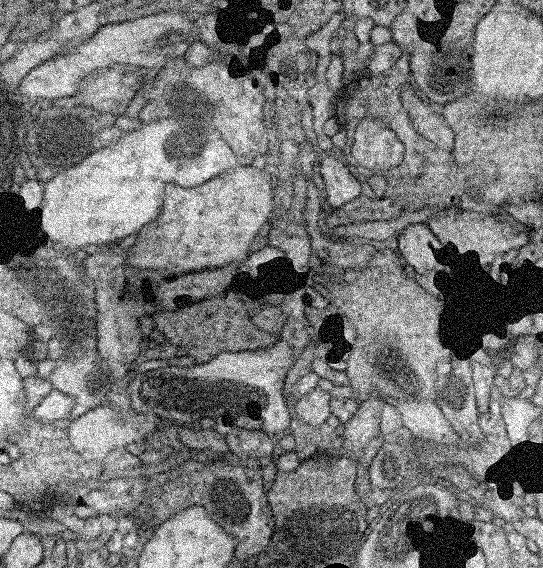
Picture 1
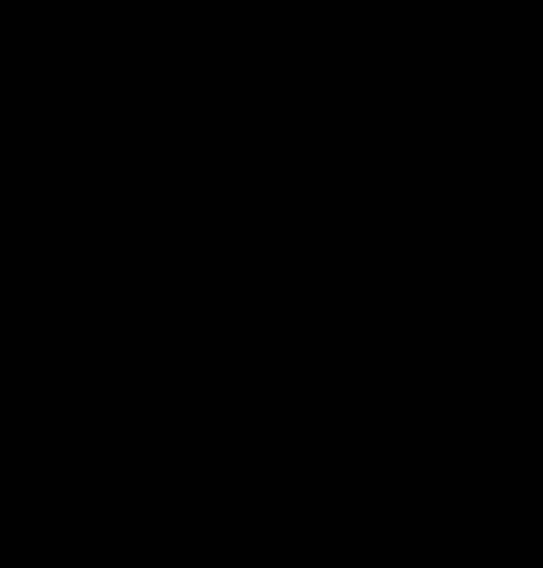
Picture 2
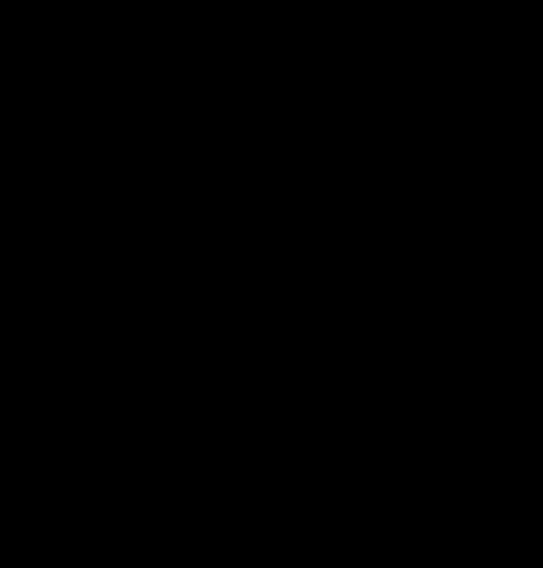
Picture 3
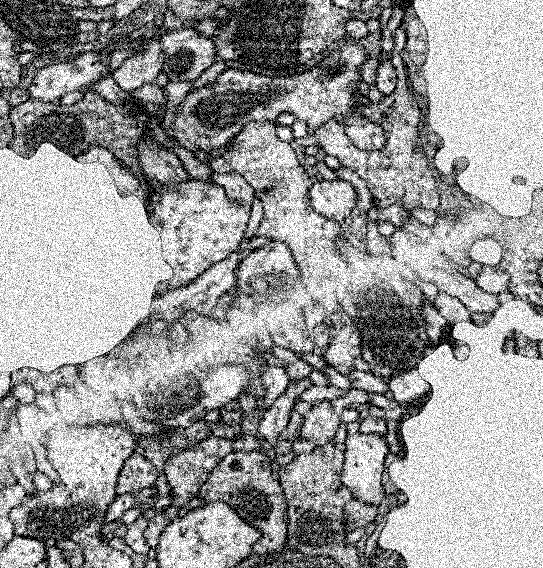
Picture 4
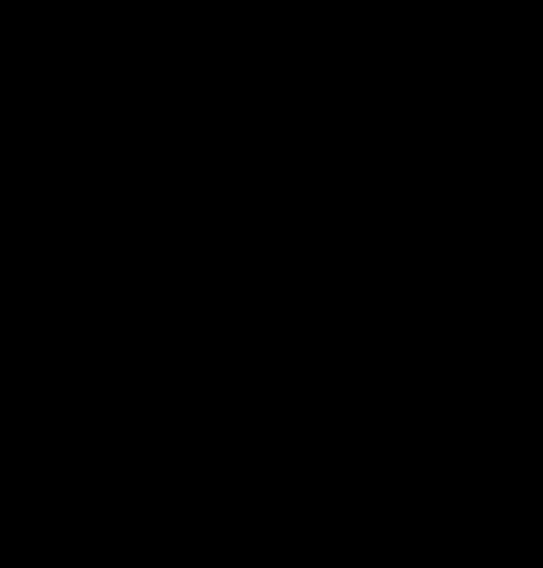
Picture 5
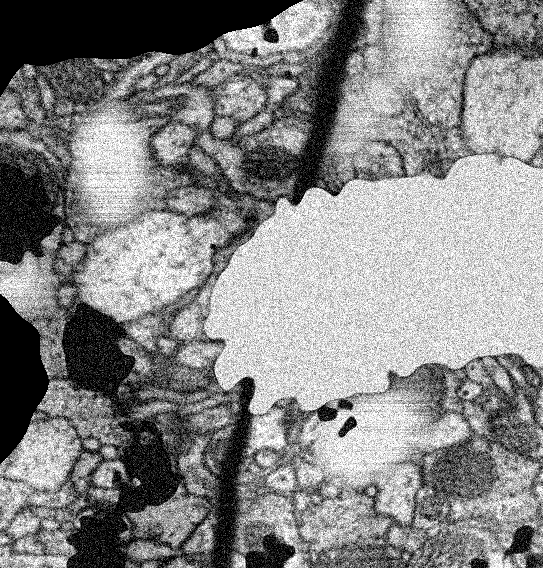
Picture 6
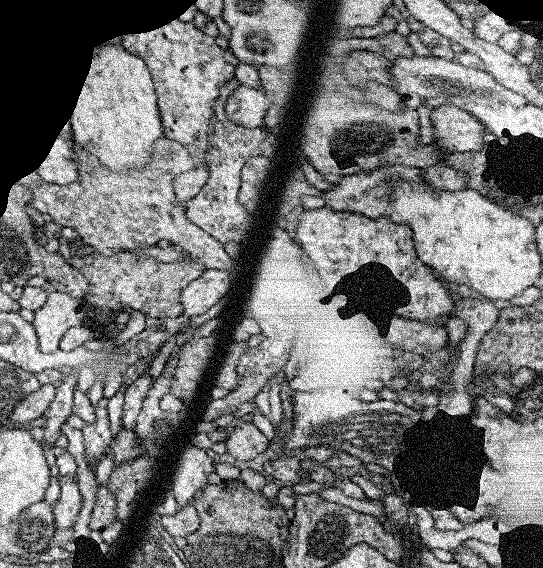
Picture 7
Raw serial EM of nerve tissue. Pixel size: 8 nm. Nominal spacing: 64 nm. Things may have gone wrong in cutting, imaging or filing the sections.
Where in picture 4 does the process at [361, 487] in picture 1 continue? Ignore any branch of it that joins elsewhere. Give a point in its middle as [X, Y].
[358, 514]

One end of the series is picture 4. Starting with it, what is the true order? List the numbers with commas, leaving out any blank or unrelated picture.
4, 6, 7, 1

